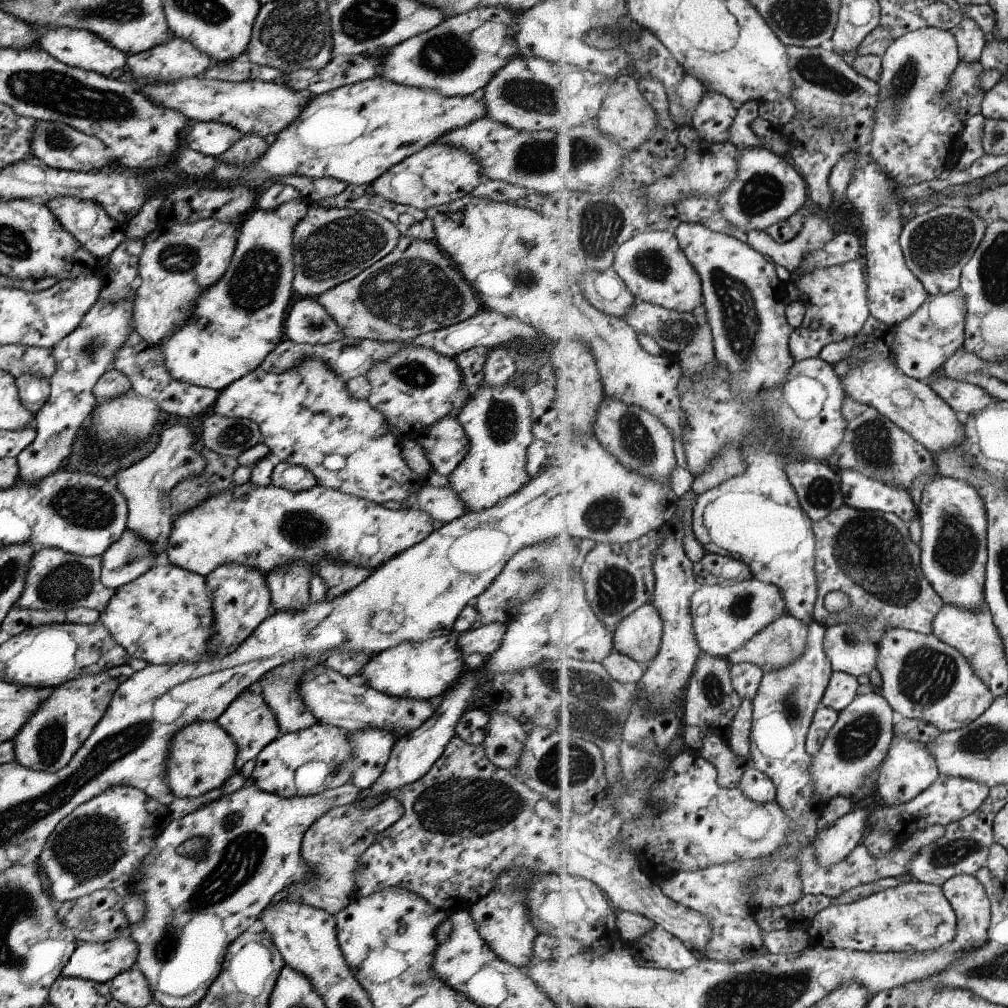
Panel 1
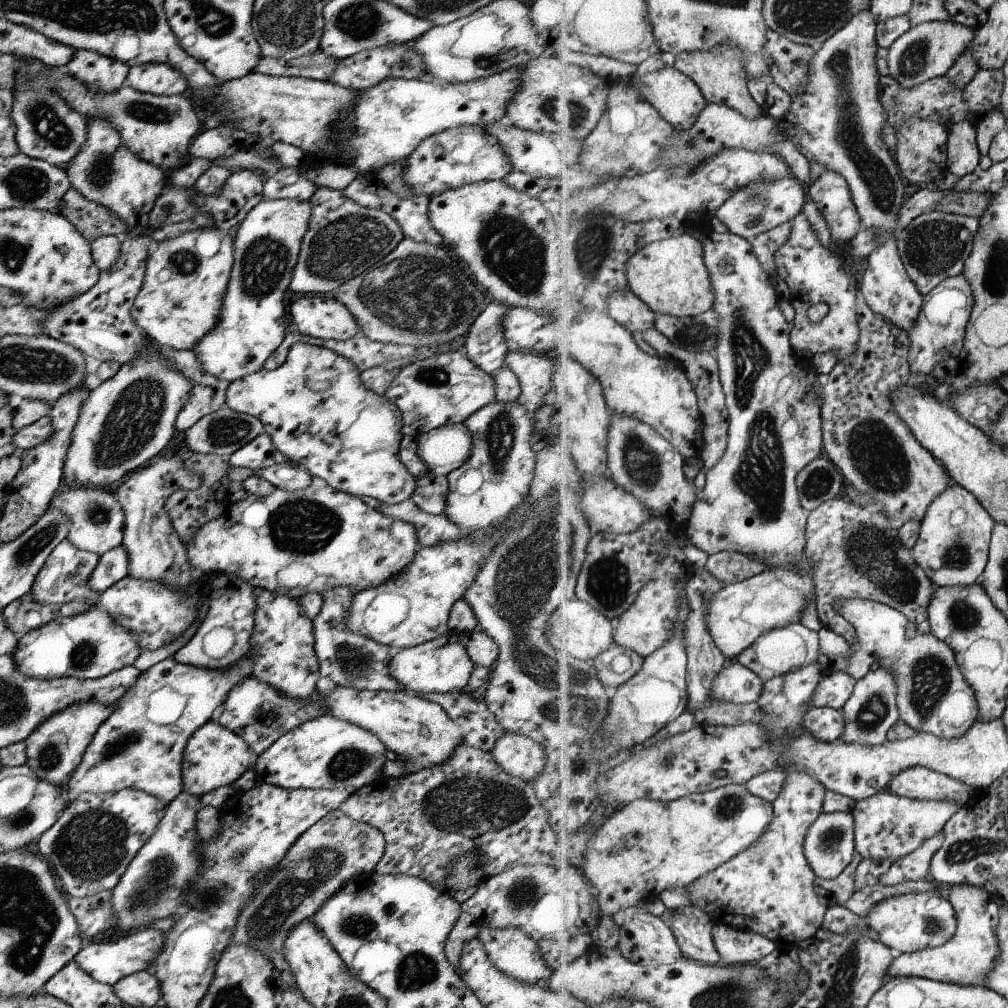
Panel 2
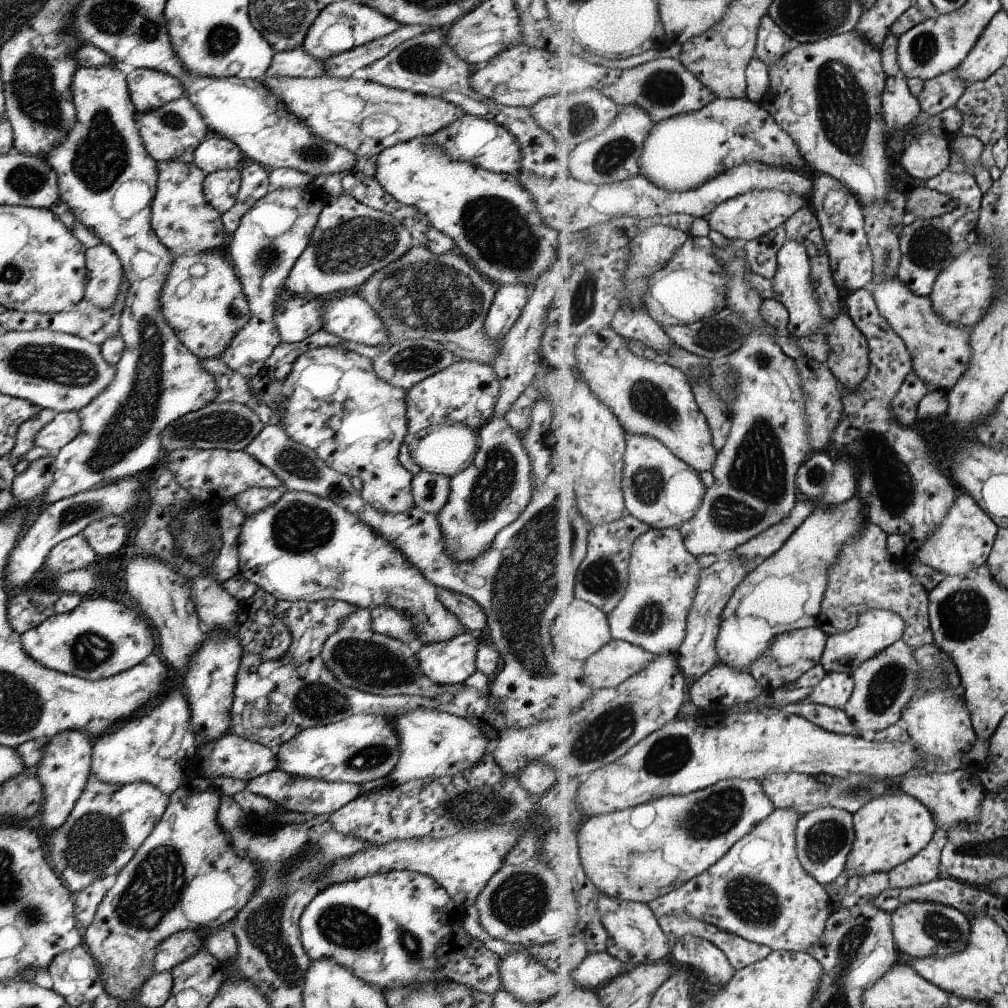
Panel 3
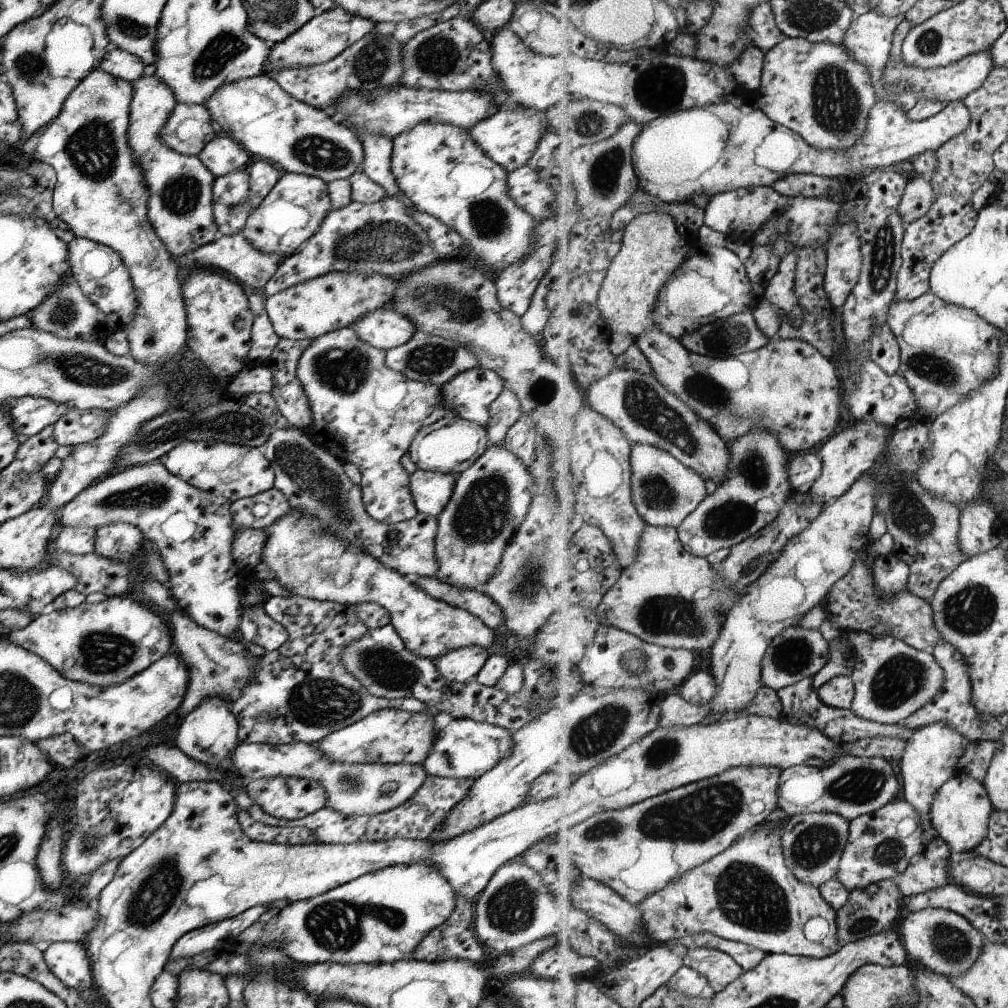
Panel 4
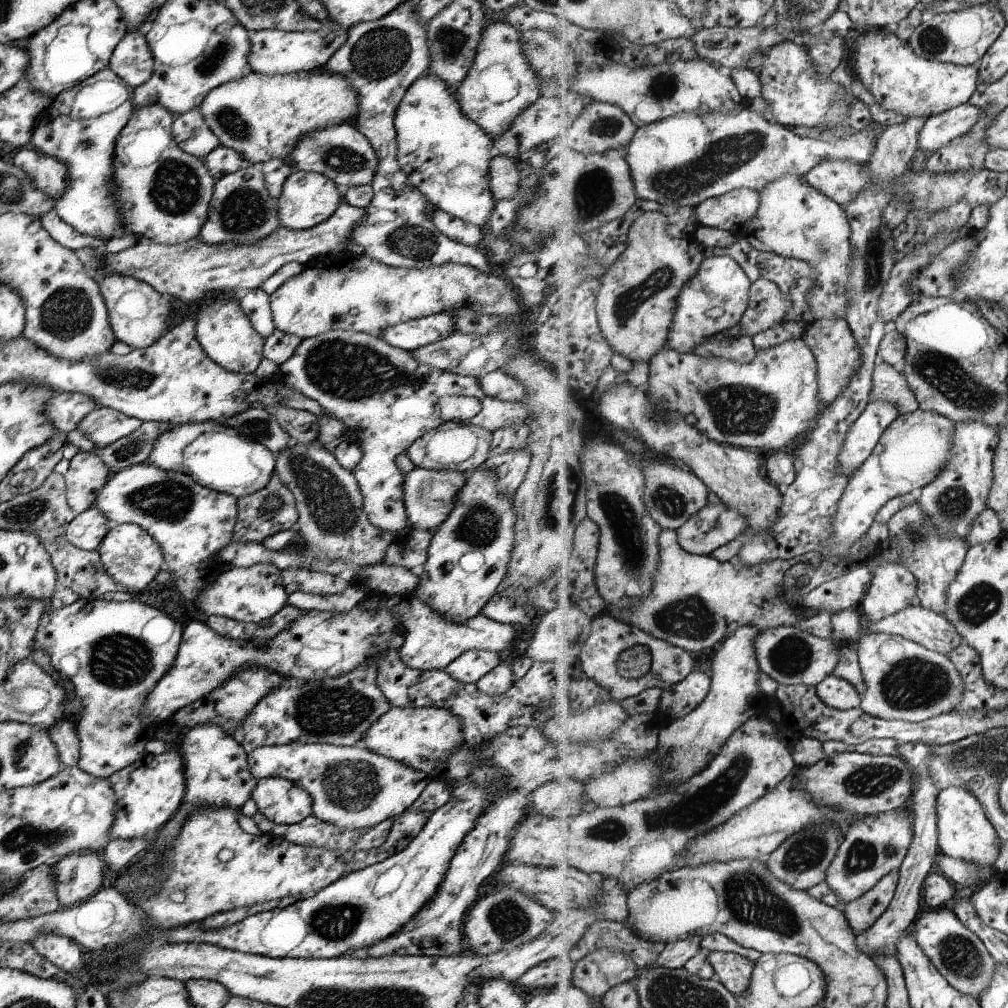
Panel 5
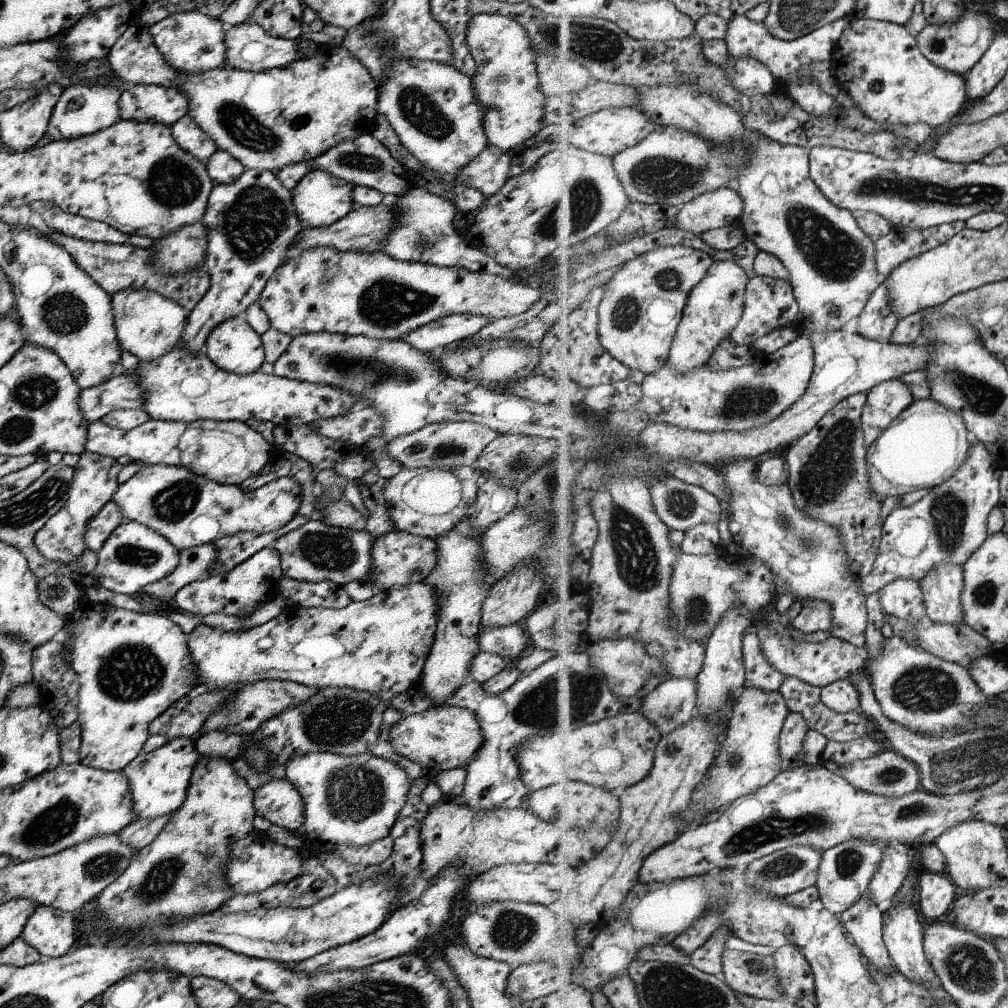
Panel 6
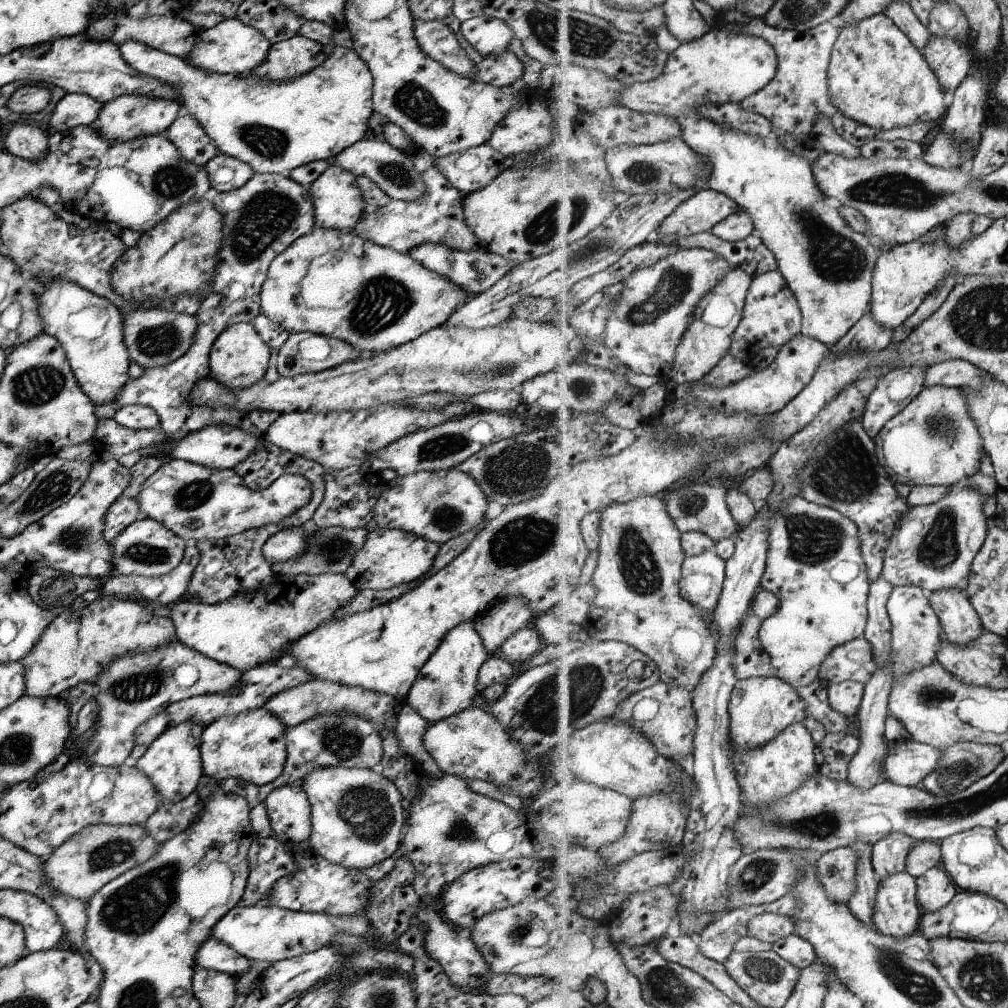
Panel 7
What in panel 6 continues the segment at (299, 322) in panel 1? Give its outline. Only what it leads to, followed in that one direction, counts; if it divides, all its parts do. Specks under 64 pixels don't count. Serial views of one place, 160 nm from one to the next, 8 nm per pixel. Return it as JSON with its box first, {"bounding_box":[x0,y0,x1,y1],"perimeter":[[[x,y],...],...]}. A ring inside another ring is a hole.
{"bounding_box":[401,315,489,353],"perimeter":[[[447,315],[407,333],[401,340],[422,353],[428,353],[469,339],[489,322],[483,315]]]}

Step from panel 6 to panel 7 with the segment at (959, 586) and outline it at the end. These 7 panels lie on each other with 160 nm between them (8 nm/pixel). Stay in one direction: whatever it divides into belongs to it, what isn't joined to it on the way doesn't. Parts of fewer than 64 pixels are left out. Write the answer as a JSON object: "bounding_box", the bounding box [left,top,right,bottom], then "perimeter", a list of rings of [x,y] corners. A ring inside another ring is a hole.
{"bounding_box":[929,589,987,647],"perimeter":[[[943,589],[929,594],[929,598],[939,615],[946,640],[952,645],[968,647],[987,632],[975,605],[961,589]]]}

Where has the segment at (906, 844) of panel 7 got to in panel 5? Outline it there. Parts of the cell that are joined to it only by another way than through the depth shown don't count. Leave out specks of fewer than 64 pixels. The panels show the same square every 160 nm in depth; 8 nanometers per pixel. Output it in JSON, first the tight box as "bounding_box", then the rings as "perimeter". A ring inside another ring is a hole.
{"bounding_box":[845,869,900,933],"perimeter":[[[895,869],[884,876],[861,898],[846,906],[845,914],[855,933],[871,928],[890,907],[900,881],[900,871]]]}

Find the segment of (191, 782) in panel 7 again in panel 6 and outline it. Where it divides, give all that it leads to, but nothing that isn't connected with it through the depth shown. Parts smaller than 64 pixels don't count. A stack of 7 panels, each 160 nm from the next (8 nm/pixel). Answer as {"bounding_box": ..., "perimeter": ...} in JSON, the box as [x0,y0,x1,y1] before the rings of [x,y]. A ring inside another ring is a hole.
{"bounding_box":[122,737,200,819],"perimeter":[[[175,737],[148,753],[138,754],[122,773],[128,780],[135,819],[152,819],[171,815],[185,800],[186,790],[194,766],[200,756],[195,745],[187,737]]]}

